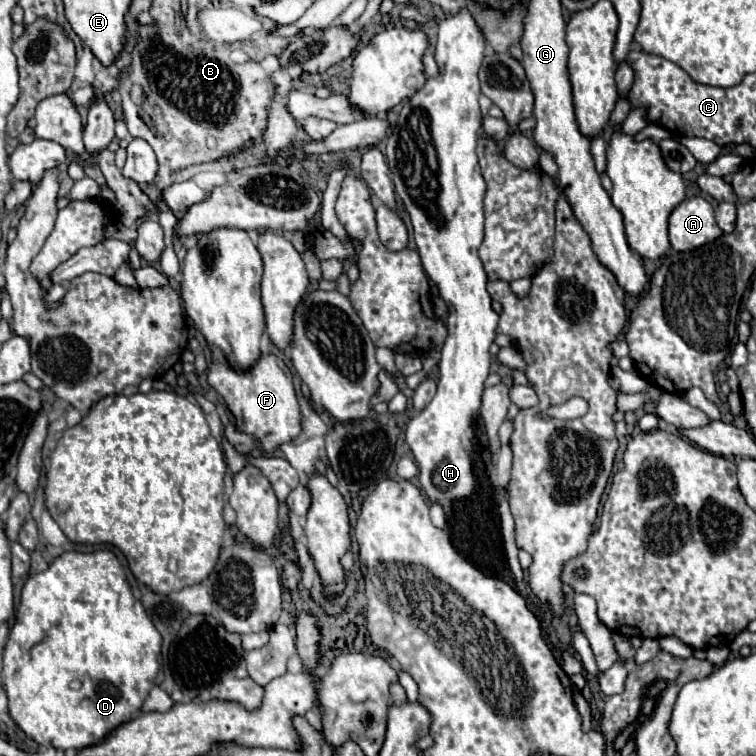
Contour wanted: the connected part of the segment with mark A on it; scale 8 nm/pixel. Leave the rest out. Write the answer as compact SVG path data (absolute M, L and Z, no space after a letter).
M702 197L684 199L674 207L668 219L668 233L674 251L690 251L712 243L722 235L712 205Z

